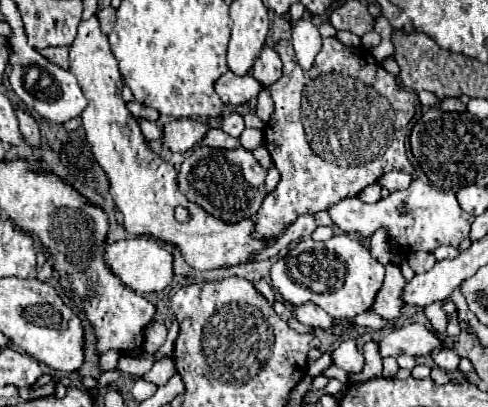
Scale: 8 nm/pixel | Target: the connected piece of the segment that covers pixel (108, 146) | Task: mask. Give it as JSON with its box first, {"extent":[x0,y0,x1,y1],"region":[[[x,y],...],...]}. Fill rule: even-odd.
{"extent":[70,17,276,269],"region":[[[90,17],[78,25],[78,35],[70,45],[70,71],[74,71],[80,89],[88,99],[88,105],[82,111],[86,139],[90,143],[94,159],[98,165],[102,165],[110,181],[110,195],[124,215],[128,233],[150,235],[176,245],[182,251],[186,263],[194,269],[220,269],[240,265],[246,263],[254,253],[276,243],[276,239],[256,239],[252,235],[252,219],[226,223],[206,213],[200,205],[194,205],[182,197],[182,191],[178,189],[178,171],[144,143],[138,121],[122,101],[124,83],[118,71],[118,61],[110,51],[108,37],[100,33],[96,17]],[[178,205],[186,207],[190,213],[190,219],[186,223],[180,223],[174,217],[174,209]]]}

